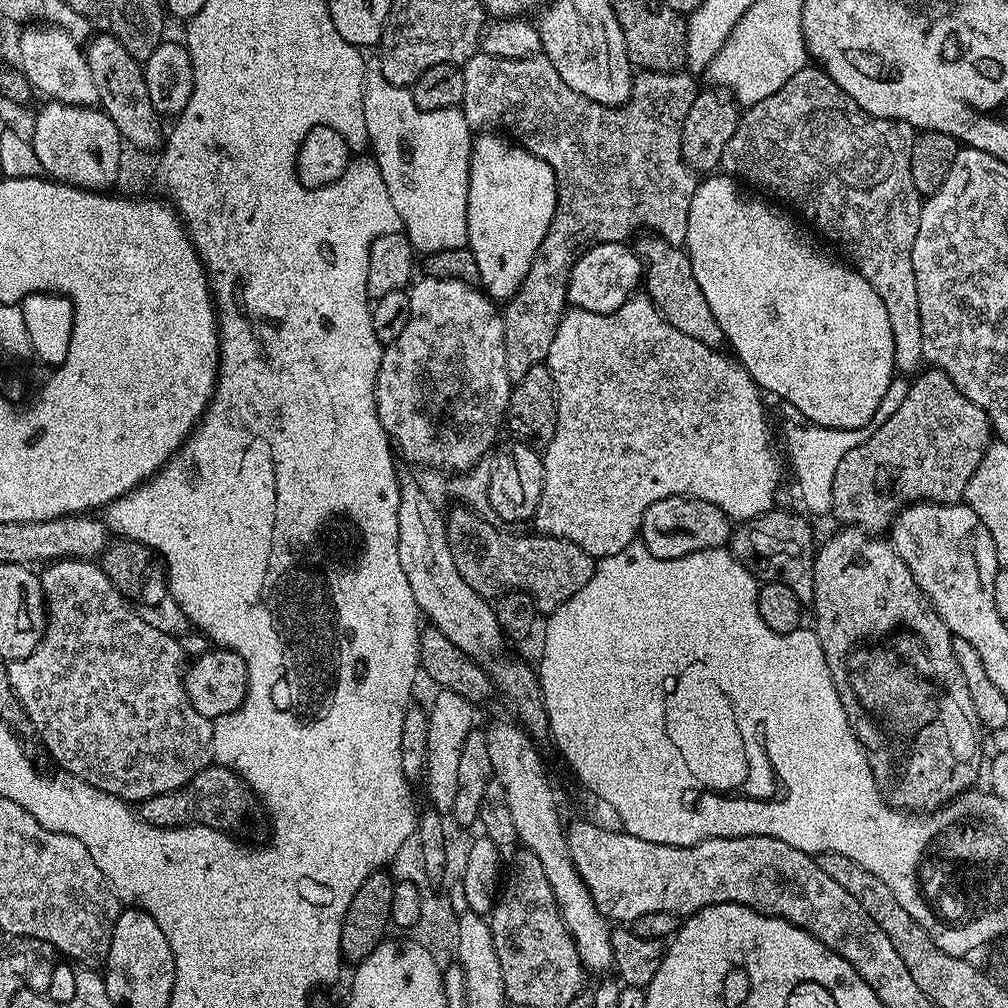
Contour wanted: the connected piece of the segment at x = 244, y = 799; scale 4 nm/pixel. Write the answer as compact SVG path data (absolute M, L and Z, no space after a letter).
M209 766L203 768L195 778L178 790L139 801L138 815L151 828L203 826L236 834L236 831L255 814L256 808L258 809L258 797L238 772L233 768Z

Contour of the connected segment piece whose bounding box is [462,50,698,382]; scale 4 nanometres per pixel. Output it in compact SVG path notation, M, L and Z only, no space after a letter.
M480 50L462 67L466 82L462 111L468 127L473 130L485 126L505 128L500 130L530 154L542 158L542 162L549 164L556 175L556 213L550 222L550 230L546 238L542 238L542 246L538 246L522 286L502 308L506 370L509 380L515 382L521 380L535 364L547 361L550 342L554 342L554 334L569 307L568 276L580 253L594 244L627 241L627 236L635 237L641 230L661 236L677 246L685 243L690 202L694 198L698 176L682 158L680 143L682 126L686 122L686 114L690 114L690 106L694 106L698 85L684 70L641 71L632 81L632 99L618 108L608 108L570 90L570 86L558 78L558 70L554 70L552 63L543 55L511 60L494 58Z

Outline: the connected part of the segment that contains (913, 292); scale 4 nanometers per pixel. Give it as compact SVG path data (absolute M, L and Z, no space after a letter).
M806 66L798 70L782 90L743 109L738 126L730 142L726 142L726 150L720 159L720 168L727 175L769 192L773 201L789 204L810 223L816 224L817 230L830 243L837 244L849 256L851 267L860 272L870 286L874 286L878 298L882 298L882 306L886 306L890 334L894 334L894 362L900 374L915 373L924 360L922 314L918 314L918 282L914 282L912 261L922 207L922 197L910 174L910 154L917 135L917 129L906 122L878 118L864 112L854 98L847 96L838 82L834 82L834 78L824 73L823 68Z

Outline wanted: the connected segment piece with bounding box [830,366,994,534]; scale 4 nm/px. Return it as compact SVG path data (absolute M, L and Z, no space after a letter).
M925 367L916 378L916 381L913 379L909 383L906 398L902 398L902 406L898 406L894 414L883 417L872 428L870 438L854 446L854 450L850 450L850 454L838 462L830 493L830 512L841 520L841 525L869 534L880 534L883 528L885 531L896 519L896 513L907 505L917 502L961 503L974 470L978 470L982 462L984 451L993 443L992 423L987 414L974 406L974 402L970 402L970 398L966 398L966 394L962 394L954 382L950 382L941 368Z

